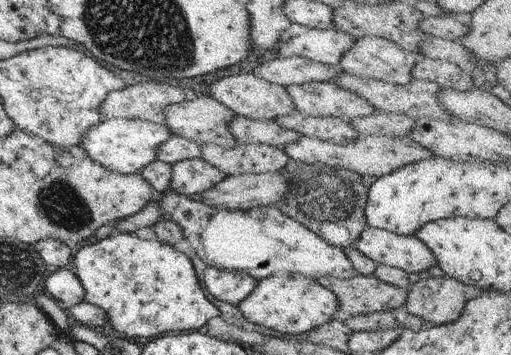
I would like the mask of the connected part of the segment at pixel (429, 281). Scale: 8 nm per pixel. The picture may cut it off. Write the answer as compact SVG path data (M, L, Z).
M422 275L411 291L408 292L406 309L416 317L422 318L427 326L439 326L455 322L462 313L465 301L465 285L451 277Z

